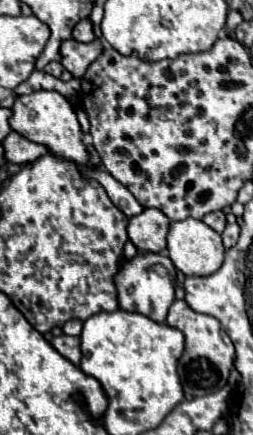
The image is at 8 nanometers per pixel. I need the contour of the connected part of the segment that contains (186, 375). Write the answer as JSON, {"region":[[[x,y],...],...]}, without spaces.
{"region":[[[174,301],[166,323],[178,331],[184,333],[184,353],[178,361],[178,375],[184,387],[186,397],[200,397],[208,395],[214,389],[220,389],[228,381],[228,373],[232,369],[232,359],[234,359],[234,345],[226,331],[220,327],[220,323],[210,317],[192,311],[184,301]]]}

